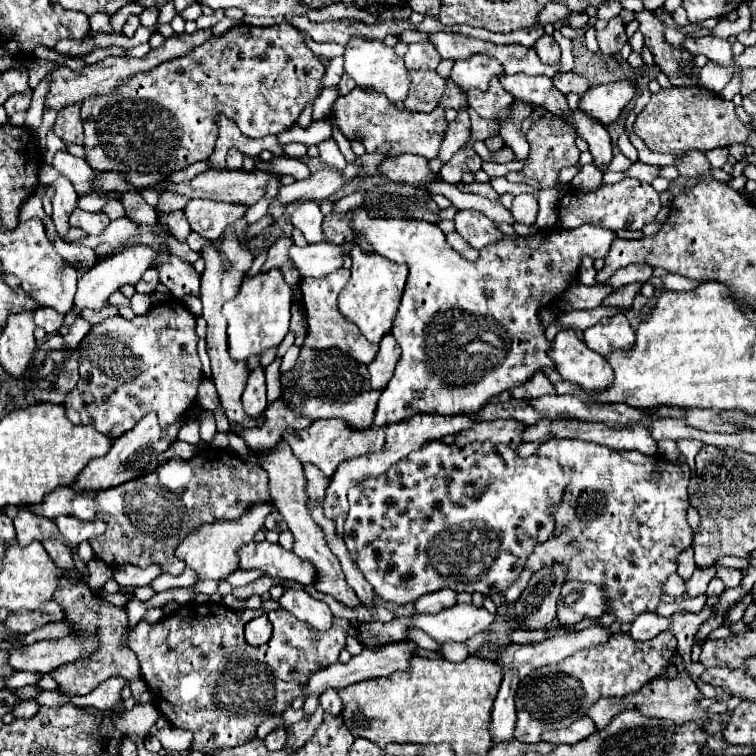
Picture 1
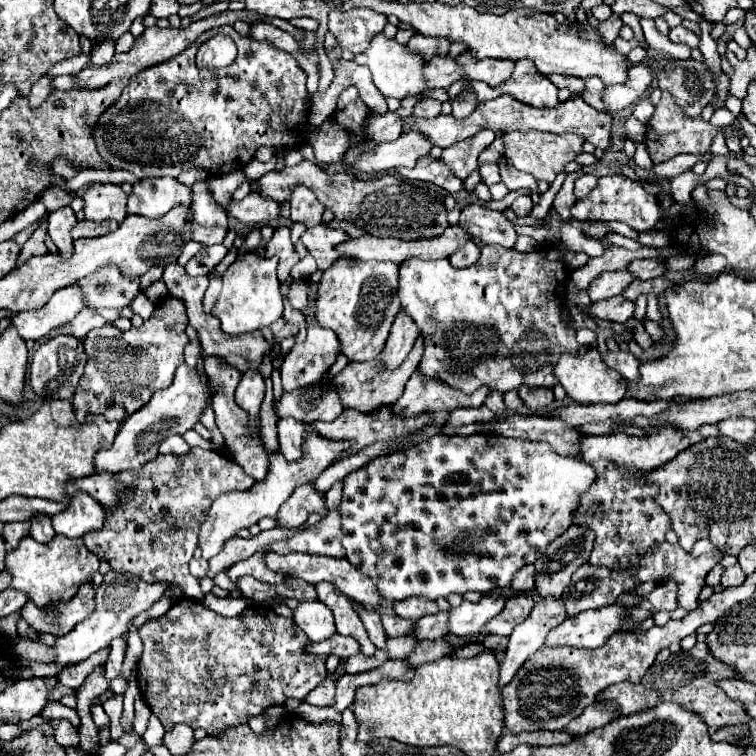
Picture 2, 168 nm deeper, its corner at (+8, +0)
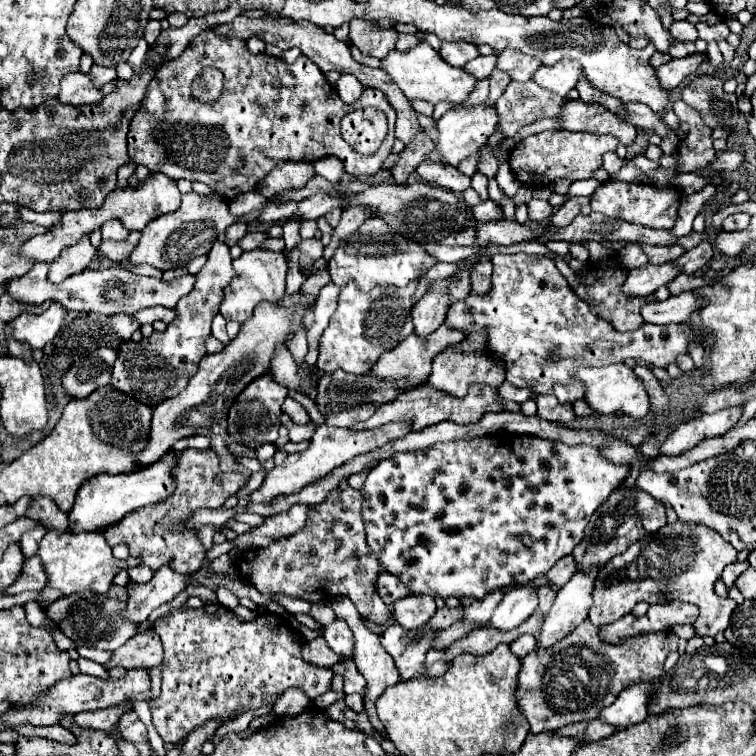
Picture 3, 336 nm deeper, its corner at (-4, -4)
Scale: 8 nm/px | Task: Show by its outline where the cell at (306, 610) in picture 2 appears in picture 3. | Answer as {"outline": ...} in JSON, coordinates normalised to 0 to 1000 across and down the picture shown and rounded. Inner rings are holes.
{"outline":[[[444,820],[439,825],[434,825],[429,831],[429,844],[434,849],[434,854],[452,868],[455,873],[466,873],[468,865],[468,841],[466,833],[460,831],[460,825],[455,825],[455,820]]]}

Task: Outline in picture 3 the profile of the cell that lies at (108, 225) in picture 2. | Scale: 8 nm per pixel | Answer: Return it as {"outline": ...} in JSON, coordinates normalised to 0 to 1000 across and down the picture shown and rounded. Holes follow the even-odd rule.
{"outline":[[[172,307],[169,317],[161,317],[161,320],[153,320],[153,317],[138,317],[130,328],[130,333],[140,341],[146,341],[148,347],[161,347],[161,344],[169,344],[175,331],[180,328],[183,317],[185,317],[185,307]]]}

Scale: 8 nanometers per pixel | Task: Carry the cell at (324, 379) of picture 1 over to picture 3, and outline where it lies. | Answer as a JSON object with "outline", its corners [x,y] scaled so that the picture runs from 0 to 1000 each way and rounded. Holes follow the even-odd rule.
{"outline":[[[585,429],[577,439],[571,439],[569,444],[561,444],[556,447],[550,439],[545,439],[537,450],[532,450],[521,463],[511,466],[508,471],[503,471],[503,476],[495,481],[492,487],[492,495],[503,497],[503,500],[529,500],[529,497],[540,497],[540,513],[548,513],[558,505],[563,505],[566,500],[566,492],[569,492],[569,484],[571,484],[571,476],[577,474],[579,466],[585,466],[590,458],[595,455],[603,455],[603,452],[611,452],[616,447],[616,442],[611,437],[601,437],[601,434],[593,434],[590,429]]]}

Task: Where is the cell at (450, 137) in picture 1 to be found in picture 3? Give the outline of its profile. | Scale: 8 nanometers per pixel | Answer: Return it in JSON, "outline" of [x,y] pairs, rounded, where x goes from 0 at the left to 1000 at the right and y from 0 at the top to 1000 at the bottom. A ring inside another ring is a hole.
{"outline":[[[659,90],[648,98],[648,127],[646,127],[646,138],[653,138],[661,130],[661,124],[669,119],[669,114],[675,111],[675,106],[677,103],[669,95],[661,95]]]}

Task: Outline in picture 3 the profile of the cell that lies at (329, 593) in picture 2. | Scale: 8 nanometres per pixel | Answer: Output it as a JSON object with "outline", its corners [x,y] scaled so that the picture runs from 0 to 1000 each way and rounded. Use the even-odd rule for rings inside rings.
{"outline":[[[450,791],[450,794],[439,794],[437,802],[442,804],[444,815],[452,817],[452,820],[458,820],[460,828],[466,831],[466,836],[468,836],[468,847],[471,847],[471,857],[468,857],[468,878],[471,878],[474,889],[484,897],[481,937],[484,937],[484,942],[487,942],[487,950],[489,950],[489,955],[492,955],[492,960],[500,966],[500,971],[503,971],[505,976],[511,976],[508,960],[505,960],[505,955],[503,955],[500,947],[497,947],[497,934],[495,934],[495,931],[497,931],[497,926],[505,921],[505,915],[508,915],[513,907],[521,907],[524,902],[529,902],[529,894],[526,894],[524,881],[521,881],[521,873],[519,873],[519,868],[513,868],[513,862],[511,862],[508,854],[503,852],[500,839],[495,839],[492,833],[487,833],[487,831],[481,828],[479,815],[474,812],[474,807],[468,804],[468,799],[466,799],[463,794],[455,794],[455,791]]]}

